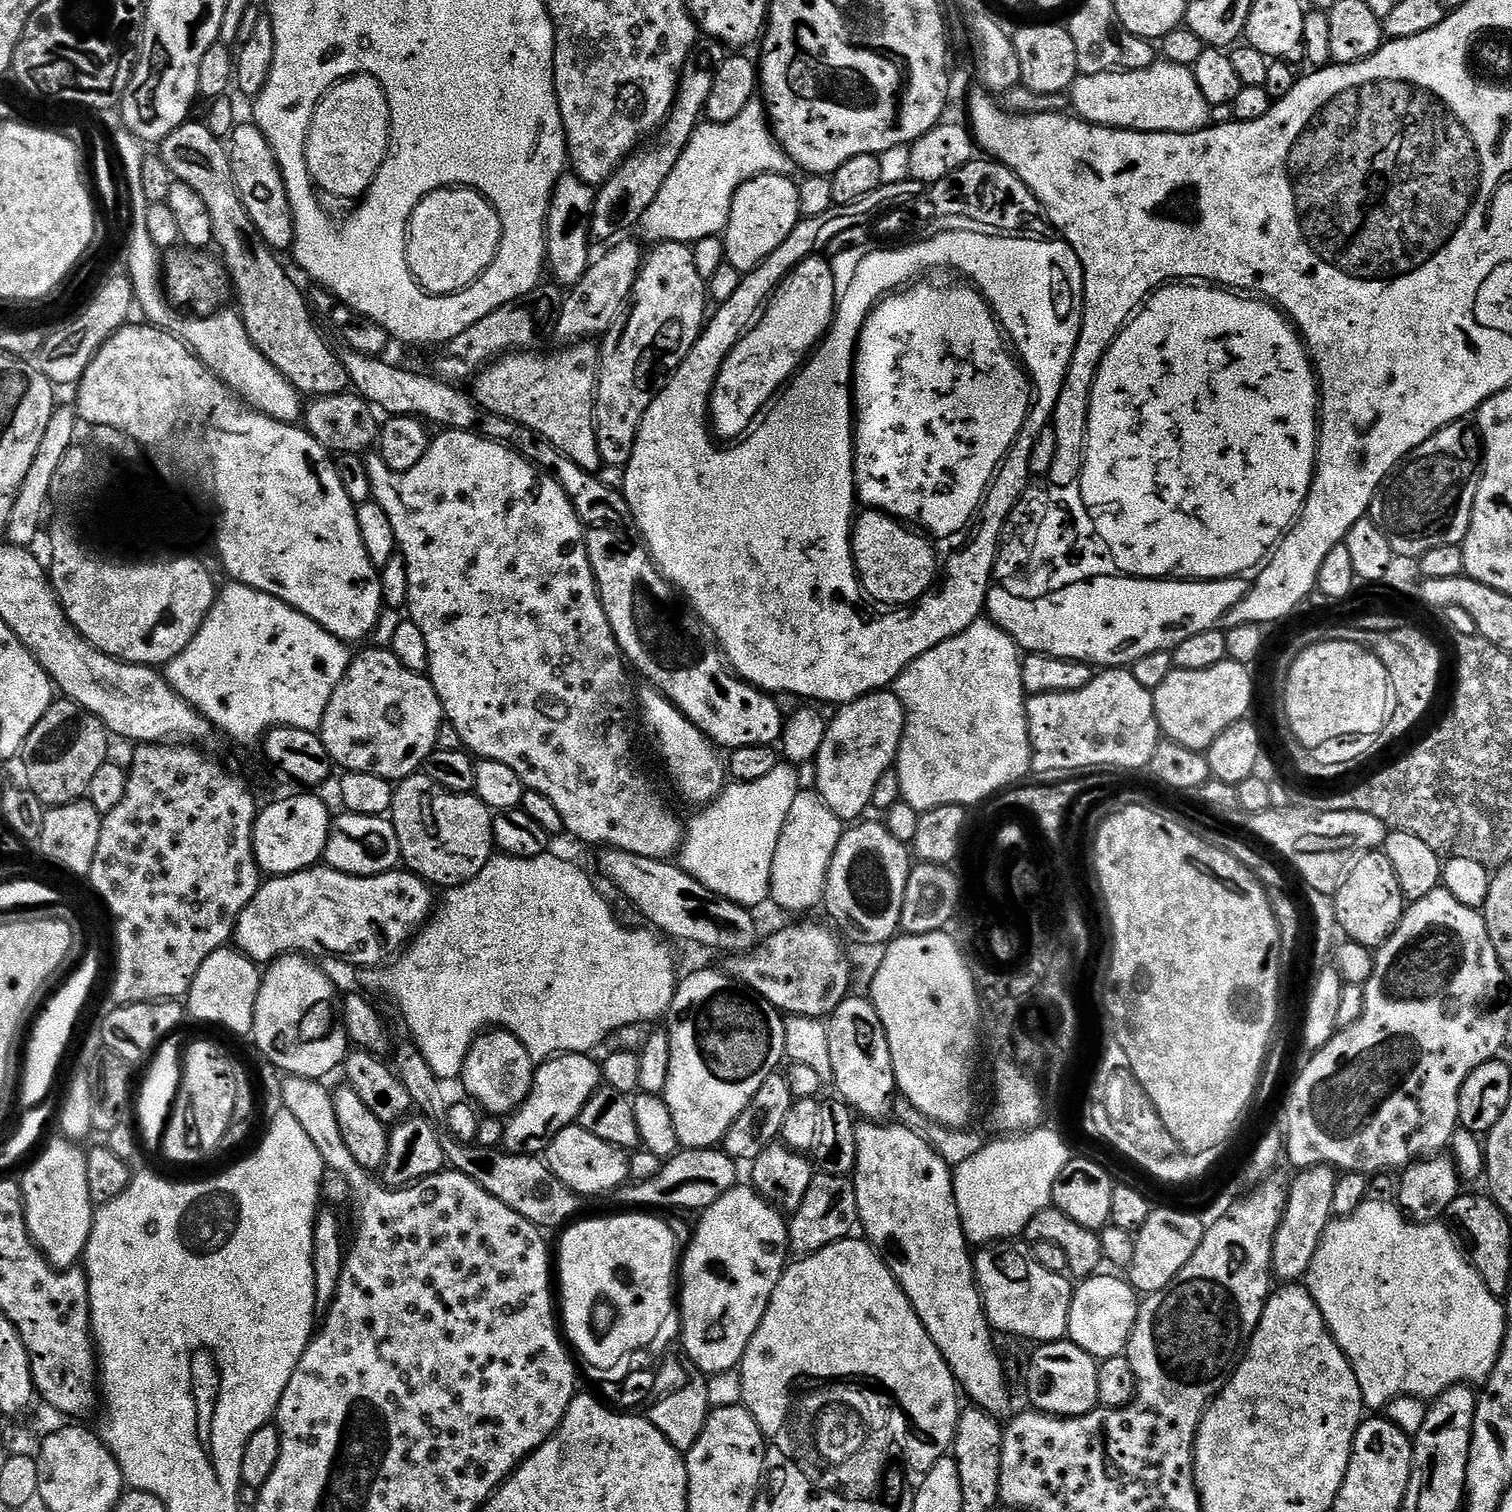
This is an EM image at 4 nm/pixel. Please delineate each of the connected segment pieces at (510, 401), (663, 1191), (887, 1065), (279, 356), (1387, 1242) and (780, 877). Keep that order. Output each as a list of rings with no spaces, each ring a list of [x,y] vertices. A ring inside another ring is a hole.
[[[580,342],[575,346],[565,347],[568,349],[566,349],[565,352],[558,353],[557,356],[535,356],[535,351],[532,350],[519,350],[513,351],[511,354],[501,355],[499,358],[493,359],[491,363],[480,372],[485,371],[477,378],[476,385],[473,386],[472,390],[470,389],[471,395],[474,397],[476,404],[479,405],[485,413],[501,416],[504,419],[512,420],[522,427],[529,428],[534,434],[561,452],[570,462],[576,463],[582,470],[593,474],[599,473],[602,468],[602,461],[596,449],[596,374],[598,371],[598,348],[597,345],[594,346],[592,344],[595,343]]]
[[[719,1147],[715,1148],[685,1148],[677,1151],[675,1156],[667,1157],[664,1164],[653,1176],[645,1180],[629,1182],[623,1188],[616,1189],[614,1196],[624,1204],[645,1204],[645,1209],[685,1208],[693,1214],[709,1208],[722,1194],[737,1187],[737,1161],[731,1160]]]
[[[849,995],[832,1012],[827,1029],[833,1067],[832,1084],[837,1094],[853,1108],[853,1113],[861,1112],[865,1121],[887,1121],[893,1115],[893,1101],[898,1091],[885,1028],[875,1006],[867,997]]]
[[[186,122],[178,126],[159,145],[158,155],[166,162],[173,177],[186,186],[194,186],[198,194],[202,194],[202,202],[206,202],[206,210],[210,210],[212,223],[212,239],[215,247],[220,247],[222,263],[227,269],[231,287],[234,289],[234,300],[238,302],[238,311],[244,320],[250,338],[258,346],[262,355],[284,375],[295,387],[296,391],[308,398],[334,396],[343,393],[349,387],[349,378],[342,362],[332,352],[331,346],[318,336],[315,329],[313,309],[309,301],[300,293],[300,288],[288,277],[288,272],[276,261],[277,253],[265,244],[260,231],[254,226],[250,214],[244,209],[244,203],[236,192],[236,183],[232,181],[232,162],[229,153],[222,145],[221,137],[215,136],[208,129],[207,123],[192,124]]]
[[[1370,1199],[1357,1203],[1356,1207],[1343,1218],[1331,1221],[1328,1229],[1321,1236],[1317,1253],[1314,1254],[1306,1275],[1308,1291],[1312,1293],[1314,1302],[1322,1314],[1322,1318],[1327,1322],[1328,1328],[1332,1331],[1336,1344],[1346,1354],[1346,1358],[1358,1378],[1358,1386],[1364,1395],[1365,1409],[1387,1409],[1393,1400],[1398,1400],[1402,1396],[1435,1398],[1447,1392],[1449,1388],[1465,1386],[1464,1384],[1483,1385],[1490,1378],[1490,1374],[1498,1362],[1500,1350],[1504,1346],[1504,1333],[1510,1328],[1510,1324],[1504,1321],[1504,1308],[1500,1305],[1501,1301],[1484,1285],[1483,1278],[1472,1267],[1471,1260],[1462,1251],[1453,1229],[1447,1223],[1415,1223],[1395,1203],[1387,1204],[1384,1200]]]
[[[800,790],[797,794],[797,800],[790,809],[789,817],[786,818],[785,828],[778,838],[778,846],[780,856],[774,854],[773,868],[776,870],[776,893],[771,896],[780,896],[780,903],[775,906],[784,912],[804,912],[807,908],[820,908],[824,895],[820,892],[820,880],[825,883],[828,881],[828,869],[824,867],[826,864],[830,866],[832,859],[828,856],[828,852],[834,854],[832,848],[832,824],[828,824],[828,816],[820,816],[820,812],[824,812],[823,808],[816,808],[815,791]]]

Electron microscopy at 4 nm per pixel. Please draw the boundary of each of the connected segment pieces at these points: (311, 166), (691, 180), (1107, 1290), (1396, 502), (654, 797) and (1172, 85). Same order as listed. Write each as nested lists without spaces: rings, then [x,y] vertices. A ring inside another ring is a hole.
[[[367,74],[349,77],[320,100],[306,136],[306,162],[312,182],[338,198],[361,197],[368,191],[388,153],[389,102],[381,84]]]
[[[761,103],[748,104],[742,114],[728,123],[699,123],[687,146],[667,176],[657,199],[645,210],[638,223],[639,230],[651,243],[693,244],[702,238],[721,235],[728,226],[733,195],[746,181],[764,175],[793,175],[795,164],[776,143]]]
[[[1097,1274],[1075,1285],[1067,1334],[1067,1339],[1073,1340],[1079,1348],[1096,1357],[1097,1361],[1121,1355],[1127,1349],[1141,1306],[1136,1289],[1127,1279],[1120,1277],[1119,1280],[1116,1276],[1104,1275]]]
[[[1457,422],[1438,430],[1429,440],[1422,442],[1422,446],[1415,448],[1381,487],[1378,493],[1378,523],[1388,536],[1392,551],[1397,557],[1405,556],[1406,559],[1416,562],[1430,550],[1438,550],[1442,546],[1463,545],[1470,530],[1478,479],[1477,461],[1476,464],[1472,461],[1472,452],[1464,441],[1468,436],[1466,425],[1467,423]]]
[[[451,429],[441,431],[440,433],[442,434],[437,440],[435,437],[435,439],[429,443],[422,462],[418,462],[418,466],[414,466],[410,470],[406,470],[405,472],[392,472],[384,465],[379,454],[369,455],[366,463],[368,465],[368,477],[372,483],[372,495],[375,503],[380,504],[382,510],[386,510],[386,518],[390,518],[390,526],[394,526],[396,547],[404,561],[405,578],[409,584],[406,612],[418,626],[418,630],[422,630],[422,638],[426,638],[426,650],[428,651],[428,670],[426,675],[428,679],[432,681],[434,690],[442,702],[447,723],[450,725],[452,731],[460,735],[460,744],[463,745],[473,757],[482,760],[502,762],[502,766],[510,766],[510,770],[514,770],[514,774],[518,774],[518,778],[523,782],[525,789],[537,792],[538,794],[546,794],[546,798],[550,798],[550,802],[554,802],[554,807],[557,808],[558,814],[562,814],[562,822],[564,823],[567,835],[577,836],[578,839],[585,840],[588,844],[600,844],[599,846],[621,848],[630,854],[638,854],[642,858],[668,860],[669,858],[675,857],[681,850],[686,828],[684,824],[680,825],[679,818],[668,809],[667,802],[660,797],[659,790],[652,785],[651,778],[648,777],[646,773],[640,772],[639,766],[636,765],[635,758],[632,757],[632,724],[628,719],[632,716],[632,708],[634,712],[634,692],[628,689],[628,674],[630,675],[630,672],[626,667],[626,661],[623,653],[620,652],[618,642],[614,638],[614,630],[606,618],[606,610],[600,601],[600,592],[596,589],[596,579],[592,573],[590,558],[586,550],[586,542],[584,541],[584,526],[575,510],[575,506],[555,476],[545,474],[527,455],[521,454],[519,451],[513,451],[508,444],[500,443],[496,440],[489,440],[484,435],[477,434],[475,431]]]
[[[1157,62],[1133,72],[1103,72],[1093,76],[1076,77],[1070,89],[1070,97],[1075,115],[1087,120],[1090,124],[1101,124],[1104,128],[1129,128],[1135,132],[1199,132],[1201,128],[1209,127],[1208,112],[1210,105],[1198,90],[1196,73],[1192,68],[1181,64]]]

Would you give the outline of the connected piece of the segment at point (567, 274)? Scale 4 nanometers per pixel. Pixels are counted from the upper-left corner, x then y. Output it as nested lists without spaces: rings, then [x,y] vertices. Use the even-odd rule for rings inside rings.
[[[564,174],[556,183],[552,200],[548,203],[546,225],[546,264],[556,277],[555,283],[571,290],[586,274],[590,263],[588,256],[589,220],[593,215],[596,192],[575,174]]]

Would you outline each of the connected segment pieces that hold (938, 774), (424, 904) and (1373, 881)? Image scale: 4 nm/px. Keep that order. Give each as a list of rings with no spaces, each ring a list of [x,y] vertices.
[[[981,618],[966,630],[962,630],[956,636],[951,636],[946,642],[926,650],[909,668],[896,679],[894,691],[902,702],[906,723],[904,726],[904,737],[900,743],[900,752],[896,755],[894,771],[898,774],[900,783],[900,794],[903,803],[910,805],[914,811],[924,813],[934,810],[936,807],[950,806],[951,804],[964,805],[969,800],[978,800],[985,793],[992,792],[1001,784],[1019,785],[1024,775],[1029,775],[1032,767],[1032,739],[1028,733],[1028,705],[1026,693],[1022,682],[1021,649],[1017,648],[1015,640],[988,618]]]
[[[327,866],[303,868],[289,876],[274,876],[261,883],[252,901],[236,920],[234,944],[244,955],[257,962],[271,962],[285,954],[307,954],[320,958],[323,952],[329,952],[360,968],[372,968],[375,964],[383,965],[388,955],[391,957],[399,953],[424,927],[434,911],[432,892],[433,889],[419,876],[407,870],[393,870],[377,876],[351,876]]]
[[[1383,850],[1365,851],[1357,859],[1350,878],[1346,878],[1342,887],[1335,889],[1334,901],[1339,931],[1349,941],[1369,950],[1376,950],[1379,944],[1380,947],[1387,945],[1406,911],[1406,901],[1398,886],[1398,878],[1390,866],[1390,858]]]

